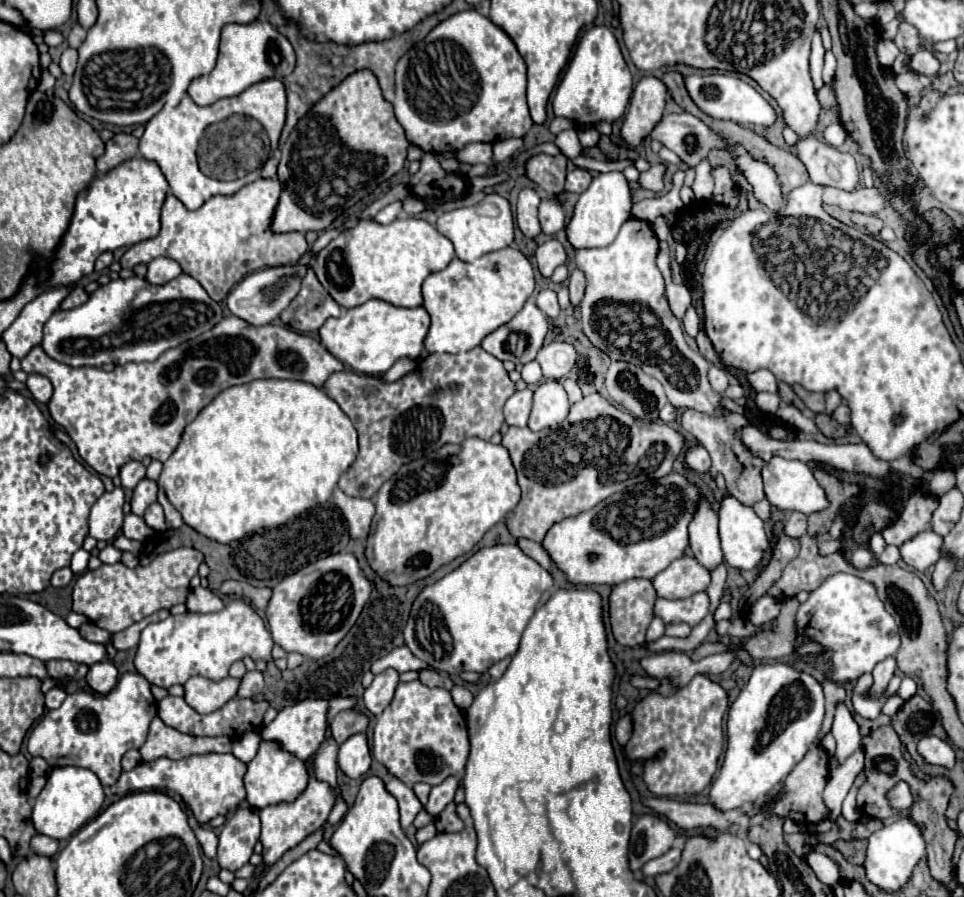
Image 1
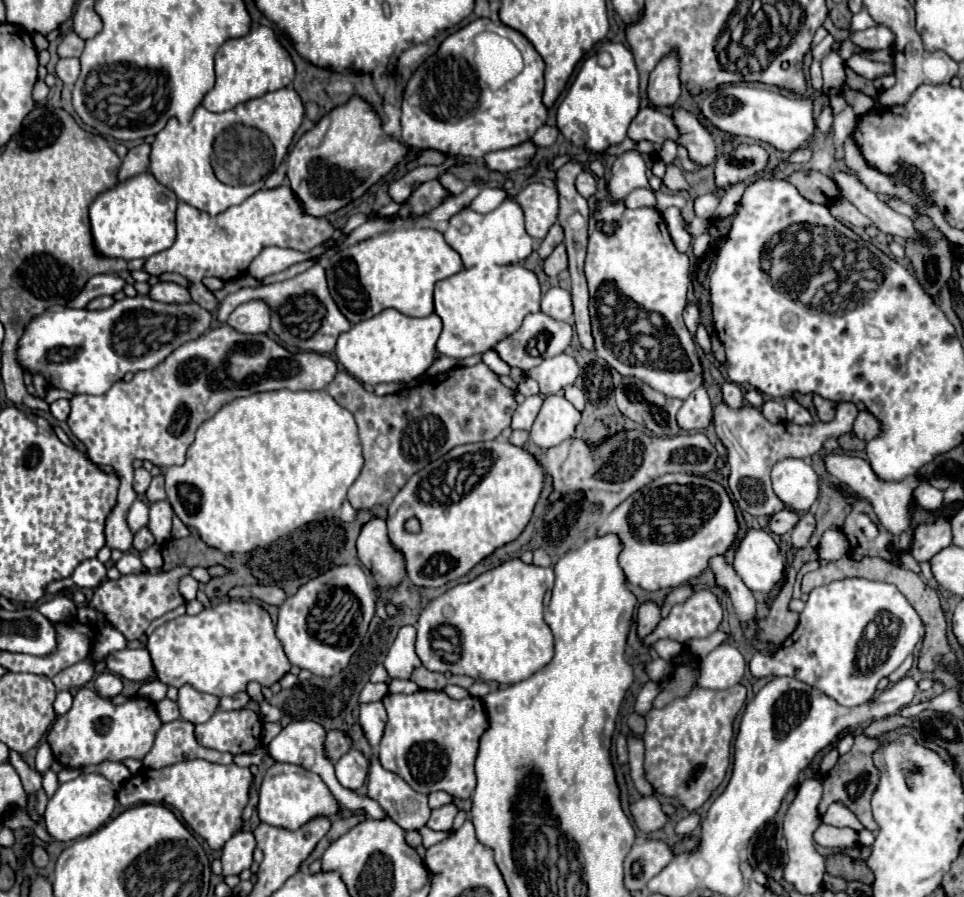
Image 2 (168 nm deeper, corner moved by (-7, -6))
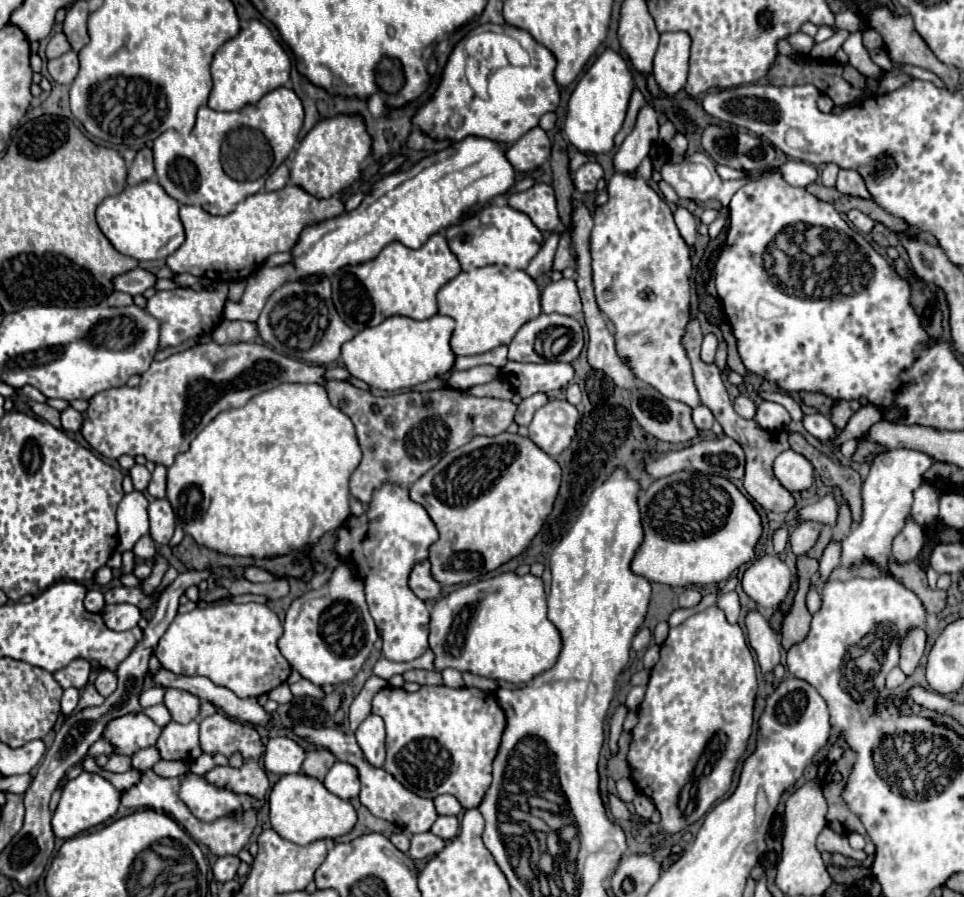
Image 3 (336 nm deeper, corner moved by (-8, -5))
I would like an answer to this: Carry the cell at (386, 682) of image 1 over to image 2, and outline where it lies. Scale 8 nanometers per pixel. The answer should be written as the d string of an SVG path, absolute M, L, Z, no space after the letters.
M372 702L372 704L360 706L360 726L374 752L382 738L384 724L386 724L386 710L384 710L382 702Z

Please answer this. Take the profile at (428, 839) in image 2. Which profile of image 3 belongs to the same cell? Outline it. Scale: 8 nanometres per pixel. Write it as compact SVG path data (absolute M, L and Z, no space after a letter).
M273 737L267 743L265 751L265 767L271 773L287 775L287 773L299 773L301 765L305 761L307 753L305 749L291 737Z

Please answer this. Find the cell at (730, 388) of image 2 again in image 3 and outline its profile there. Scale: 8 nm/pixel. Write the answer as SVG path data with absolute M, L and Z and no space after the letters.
M739 395L735 401L733 401L733 405L735 405L735 411L741 415L741 417L745 417L745 419L753 419L755 417L755 405L753 405L753 401L749 399L749 397L745 397L745 395Z

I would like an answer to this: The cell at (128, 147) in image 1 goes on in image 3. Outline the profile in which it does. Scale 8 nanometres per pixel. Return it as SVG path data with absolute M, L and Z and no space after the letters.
M143 147L141 151L137 151L135 161L129 167L127 173L127 183L129 185L137 185L141 181L153 179L155 177L155 169L153 169L153 153L149 147Z

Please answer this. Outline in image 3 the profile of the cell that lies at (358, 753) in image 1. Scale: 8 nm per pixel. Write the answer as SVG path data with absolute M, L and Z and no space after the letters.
M335 761L335 765L325 775L323 783L331 793L335 793L341 799L357 797L359 787L361 787L357 767L351 763L345 763L345 761Z

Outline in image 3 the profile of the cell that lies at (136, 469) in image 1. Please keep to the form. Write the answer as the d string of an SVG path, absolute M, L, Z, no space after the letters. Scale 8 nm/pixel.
M135 465L135 467L129 471L129 475L131 475L133 485L135 485L137 491L145 491L145 489L147 489L147 485L149 485L149 481L151 481L151 473L147 471L145 465Z

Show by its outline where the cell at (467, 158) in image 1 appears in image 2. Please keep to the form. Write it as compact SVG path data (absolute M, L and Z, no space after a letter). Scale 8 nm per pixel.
M526 140L508 150L496 150L496 152L486 154L486 166L490 170L498 170L498 172L506 174L506 172L528 166L532 162L534 154L536 154L536 146L532 144L532 140Z

